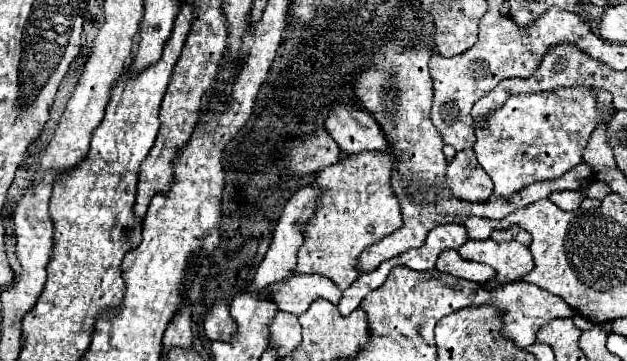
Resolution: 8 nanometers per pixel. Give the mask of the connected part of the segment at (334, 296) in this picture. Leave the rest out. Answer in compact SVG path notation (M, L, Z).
M294 274L292 278L272 286L272 300L278 304L278 308L296 316L304 314L318 298L330 300L338 306L342 290L330 282L330 278L320 274Z

